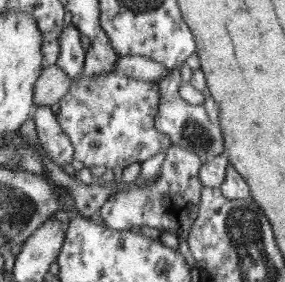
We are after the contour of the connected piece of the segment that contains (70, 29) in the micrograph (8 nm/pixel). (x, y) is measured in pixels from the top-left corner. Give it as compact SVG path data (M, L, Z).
M69 24L63 28L62 34L58 37L61 50L56 64L73 80L82 76L86 62L86 50L81 45L80 33L81 30L77 25Z

